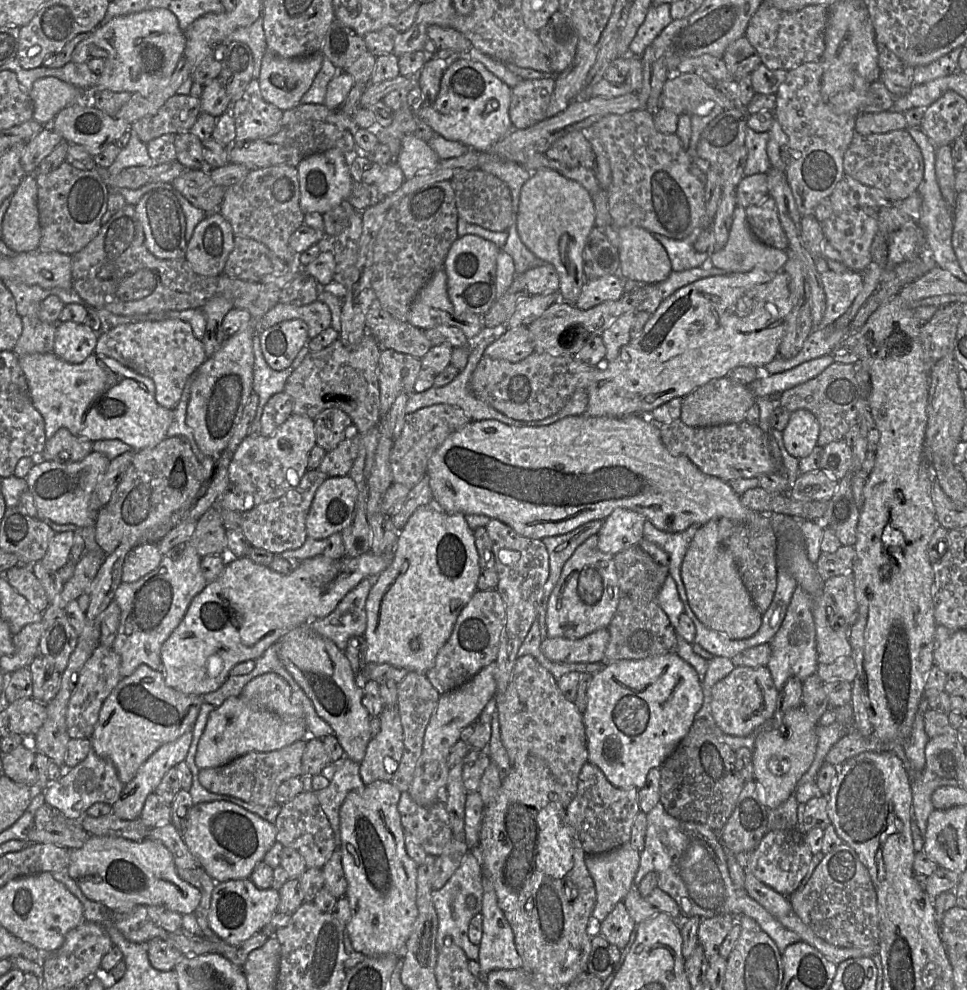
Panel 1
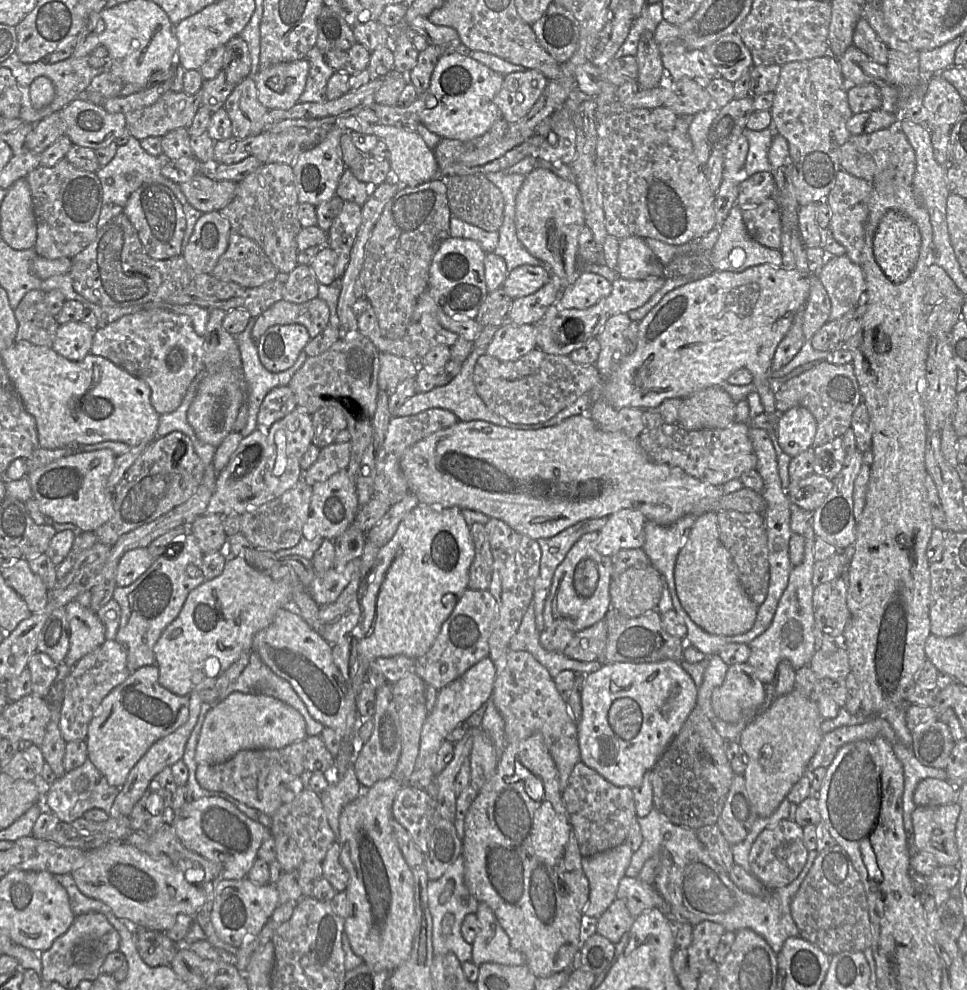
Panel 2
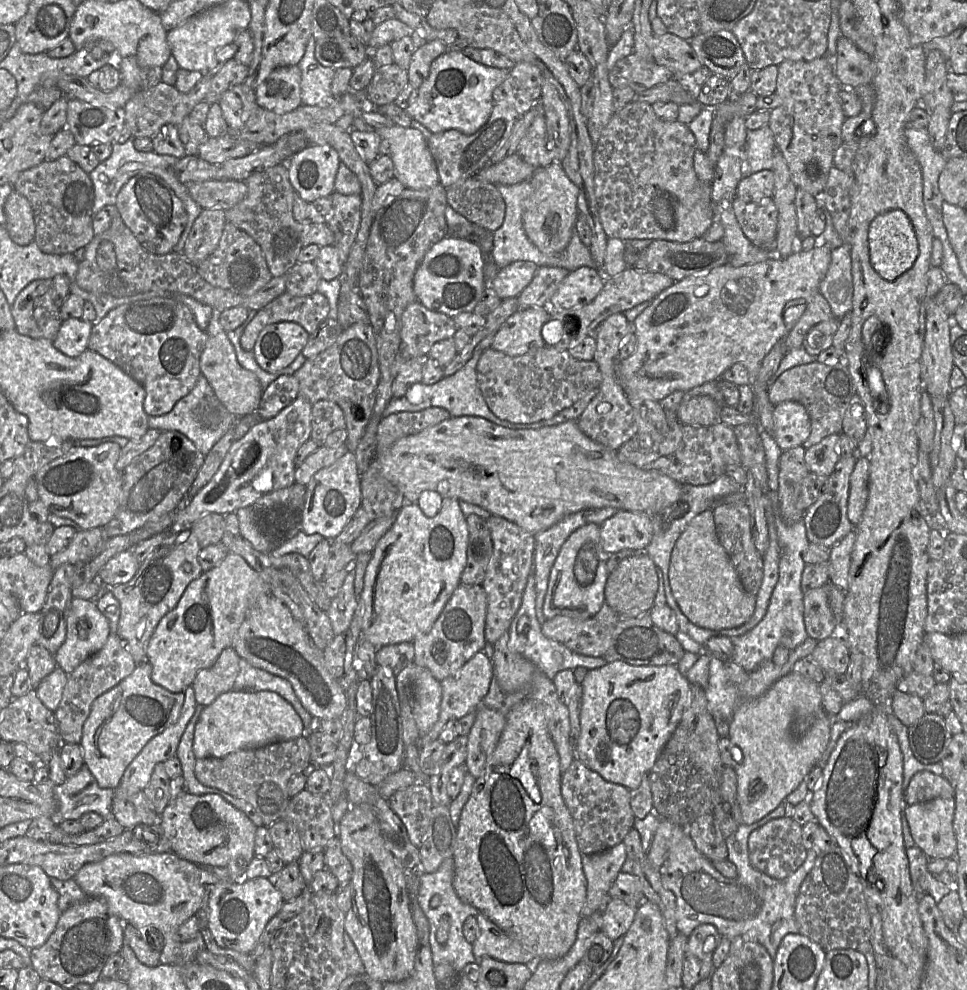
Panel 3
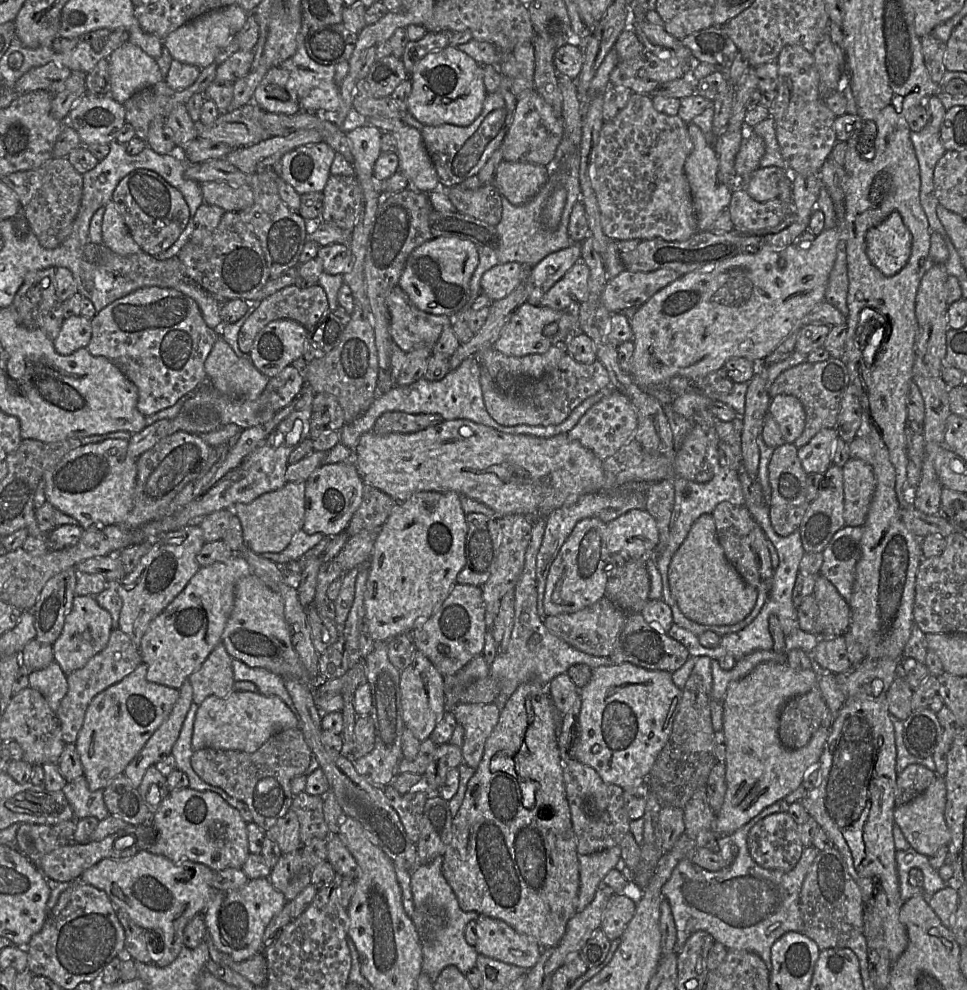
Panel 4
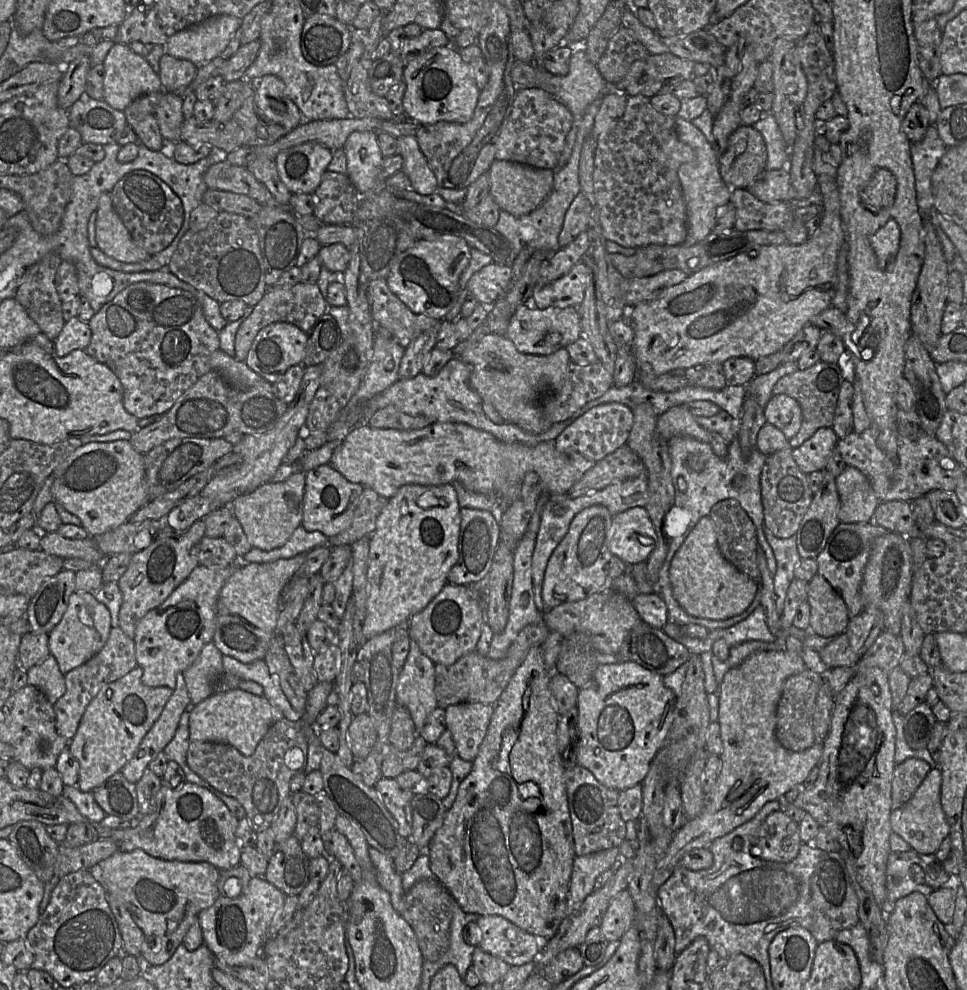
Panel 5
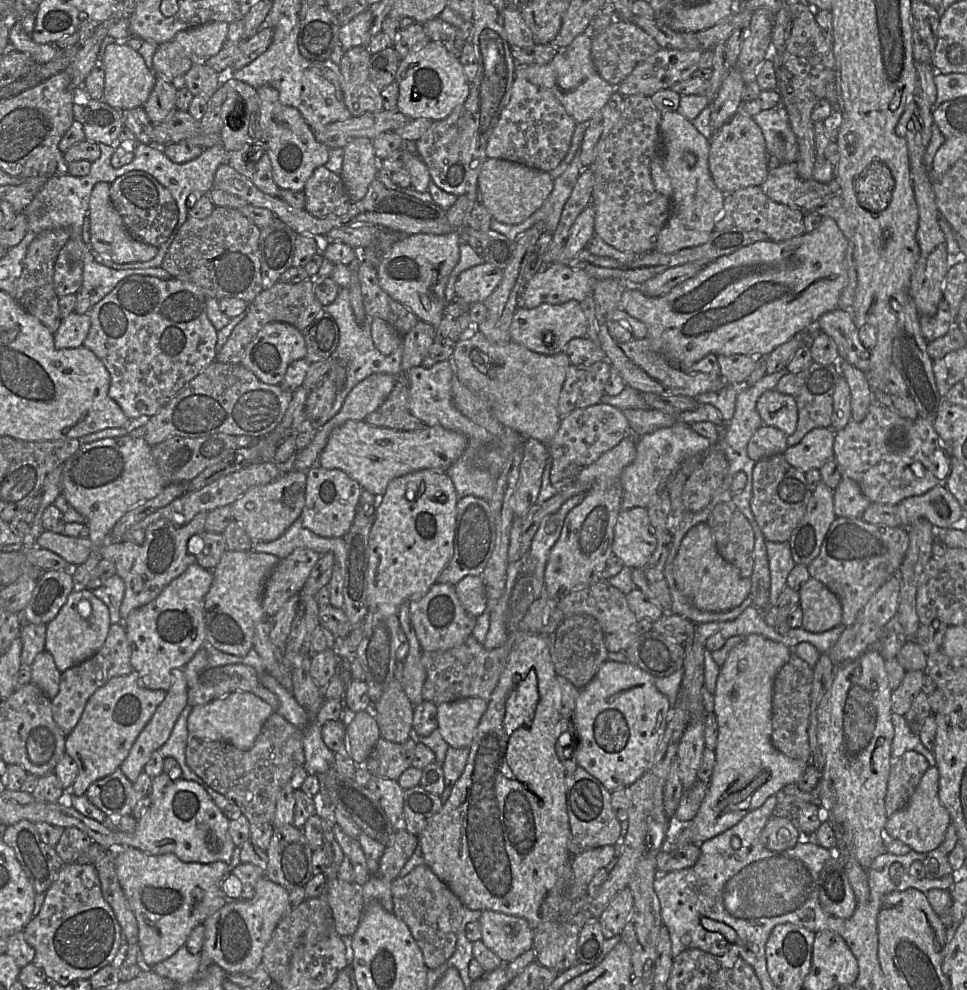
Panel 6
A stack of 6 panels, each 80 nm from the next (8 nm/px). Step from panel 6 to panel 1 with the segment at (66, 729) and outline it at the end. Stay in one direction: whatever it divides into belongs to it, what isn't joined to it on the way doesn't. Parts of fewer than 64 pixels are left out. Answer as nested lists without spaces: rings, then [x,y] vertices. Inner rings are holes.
[[[100,644],[82,667],[67,708],[66,725],[71,739],[91,738],[104,701],[122,679],[120,663],[120,656],[112,647]]]

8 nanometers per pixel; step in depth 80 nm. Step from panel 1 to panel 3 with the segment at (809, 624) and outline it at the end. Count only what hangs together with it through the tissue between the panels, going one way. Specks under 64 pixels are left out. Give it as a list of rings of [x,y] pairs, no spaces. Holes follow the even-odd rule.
[[[779,515],[775,516],[775,523],[780,547],[779,577],[767,612],[753,629],[741,636],[730,638],[734,650],[728,661],[738,664],[748,673],[755,671],[762,664],[772,661],[773,653],[778,646],[793,650],[808,638],[803,615],[804,594],[801,590],[801,577],[806,566],[804,554],[810,545],[806,536],[805,524],[801,519],[789,525]]]

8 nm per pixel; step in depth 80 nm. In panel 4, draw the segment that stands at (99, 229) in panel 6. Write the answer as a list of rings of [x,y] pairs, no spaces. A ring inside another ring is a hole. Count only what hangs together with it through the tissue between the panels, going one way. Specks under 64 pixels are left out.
[[[112,201],[105,206],[101,245],[122,256],[142,251],[134,241],[120,212]]]

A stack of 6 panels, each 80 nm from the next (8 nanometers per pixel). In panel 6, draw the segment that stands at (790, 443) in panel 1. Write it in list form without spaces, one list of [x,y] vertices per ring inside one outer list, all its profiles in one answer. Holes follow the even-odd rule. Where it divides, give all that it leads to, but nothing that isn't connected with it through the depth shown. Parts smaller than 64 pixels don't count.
[[[776,389],[765,391],[757,400],[756,409],[764,425],[774,426],[787,436],[794,433],[798,422],[795,399]]]

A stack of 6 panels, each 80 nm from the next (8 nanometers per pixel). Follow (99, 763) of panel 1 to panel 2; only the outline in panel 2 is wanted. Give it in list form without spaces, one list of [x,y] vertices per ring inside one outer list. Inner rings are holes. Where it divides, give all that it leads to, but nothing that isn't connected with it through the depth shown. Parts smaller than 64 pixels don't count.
[[[87,759],[83,765],[66,772],[49,786],[48,793],[43,798],[43,806],[59,821],[71,824],[74,820],[83,818],[86,811],[94,808],[101,809],[109,815],[118,793],[119,788],[110,786],[102,773]]]

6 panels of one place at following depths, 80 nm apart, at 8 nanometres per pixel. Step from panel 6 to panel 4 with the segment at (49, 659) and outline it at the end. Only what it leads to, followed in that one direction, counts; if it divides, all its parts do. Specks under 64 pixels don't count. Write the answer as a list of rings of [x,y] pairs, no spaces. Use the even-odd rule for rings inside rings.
[[[53,661],[45,669],[29,674],[29,687],[40,692],[50,708],[56,712],[60,701],[68,691],[67,676],[58,663]]]

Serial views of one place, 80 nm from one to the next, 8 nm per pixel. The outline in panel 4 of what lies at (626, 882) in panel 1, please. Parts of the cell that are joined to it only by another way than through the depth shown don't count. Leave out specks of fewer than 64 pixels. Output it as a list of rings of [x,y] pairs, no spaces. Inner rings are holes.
[[[619,846],[590,855],[579,855],[580,887],[576,911],[580,912],[592,902],[603,878],[622,863]]]

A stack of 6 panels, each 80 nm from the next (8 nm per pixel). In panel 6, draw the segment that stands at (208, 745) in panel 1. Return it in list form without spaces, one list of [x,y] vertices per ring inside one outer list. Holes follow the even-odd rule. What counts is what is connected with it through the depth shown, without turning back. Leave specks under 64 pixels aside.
[[[234,692],[207,704],[193,707],[187,719],[189,738],[225,742],[242,750],[250,750],[273,708],[252,692]]]

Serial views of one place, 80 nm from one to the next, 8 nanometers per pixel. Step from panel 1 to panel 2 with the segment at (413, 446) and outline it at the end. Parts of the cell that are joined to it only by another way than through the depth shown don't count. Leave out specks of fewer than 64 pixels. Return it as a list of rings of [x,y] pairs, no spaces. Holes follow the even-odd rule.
[[[430,408],[420,413],[409,416],[393,416],[390,419],[384,443],[376,456],[374,495],[393,506],[408,494],[408,484],[400,467],[400,460],[404,452],[429,435],[447,429],[459,422],[459,419],[449,410]]]

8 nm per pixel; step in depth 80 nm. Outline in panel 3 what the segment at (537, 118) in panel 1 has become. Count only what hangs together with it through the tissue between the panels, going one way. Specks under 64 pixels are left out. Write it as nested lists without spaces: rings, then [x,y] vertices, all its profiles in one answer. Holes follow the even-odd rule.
[[[517,62],[506,79],[493,91],[493,102],[515,110],[518,117],[539,103],[542,73],[529,62]]]

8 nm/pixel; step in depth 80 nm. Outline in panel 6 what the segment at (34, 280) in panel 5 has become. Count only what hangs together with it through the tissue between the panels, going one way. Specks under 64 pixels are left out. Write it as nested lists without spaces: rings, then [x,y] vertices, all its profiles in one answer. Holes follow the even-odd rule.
[[[59,228],[38,234],[30,243],[22,261],[21,274],[17,280],[14,299],[29,314],[44,324],[54,334],[62,321],[59,311],[59,296],[55,291],[53,276],[57,256],[70,239],[70,230]]]

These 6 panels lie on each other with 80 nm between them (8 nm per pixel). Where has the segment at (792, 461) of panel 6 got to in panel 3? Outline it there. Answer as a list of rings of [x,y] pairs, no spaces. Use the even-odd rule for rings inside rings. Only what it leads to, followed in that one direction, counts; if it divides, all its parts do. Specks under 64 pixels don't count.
[[[831,434],[805,451],[805,462],[809,472],[828,477],[840,460],[837,445],[840,434]]]

